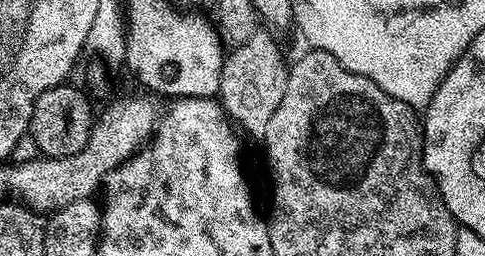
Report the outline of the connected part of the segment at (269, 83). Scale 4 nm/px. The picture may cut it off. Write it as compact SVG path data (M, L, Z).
M258 28L244 45L229 51L221 70L221 86L218 93L219 102L222 103L231 121L241 131L244 129L248 133L258 134L258 136L265 133L268 122L273 113L276 112L276 108L280 106L280 101L284 98L284 90L287 88L289 67L287 62L284 62L282 50L273 37L275 35L269 29Z

